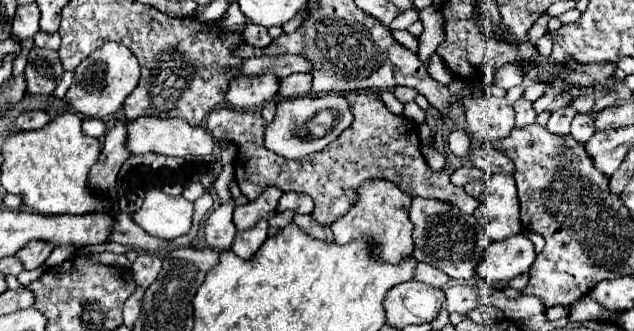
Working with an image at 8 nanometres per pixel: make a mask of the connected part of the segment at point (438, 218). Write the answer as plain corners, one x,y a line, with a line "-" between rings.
412,198
412,206
408,210
410,222
414,224
414,252
412,256
418,262
432,264
434,268
444,270
450,278
468,280
476,274
476,266
484,254
484,242
488,242
486,230
478,226
472,214
462,214
454,204
434,200
434,198

